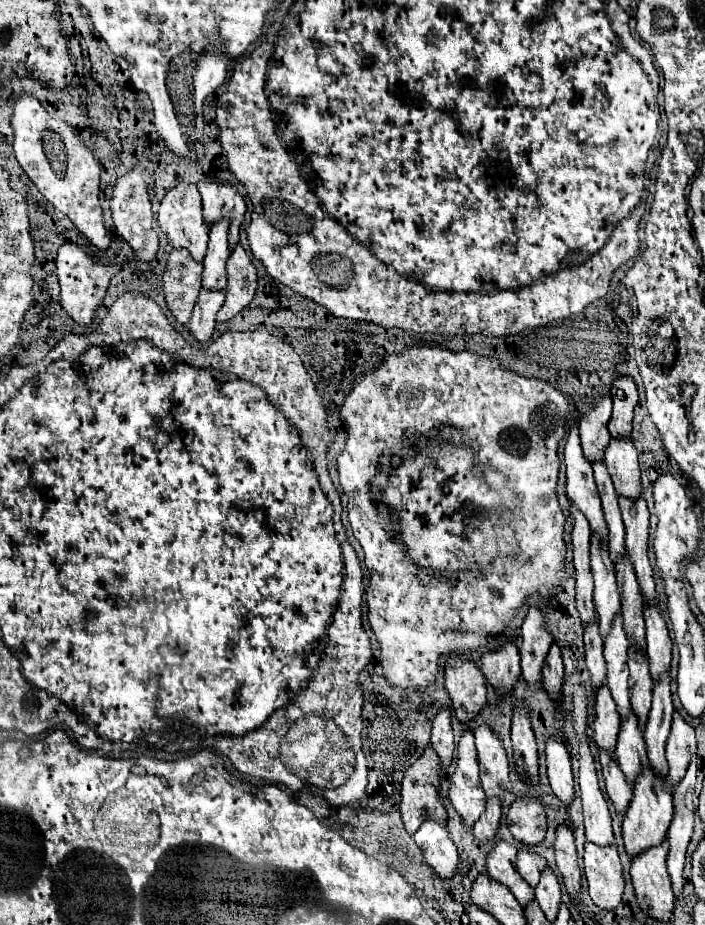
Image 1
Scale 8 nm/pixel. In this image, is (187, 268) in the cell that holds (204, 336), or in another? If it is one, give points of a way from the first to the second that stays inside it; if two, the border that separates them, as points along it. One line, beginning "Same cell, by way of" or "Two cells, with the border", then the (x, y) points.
Two cells, with the border (187, 326), (201, 289), (203, 289)

